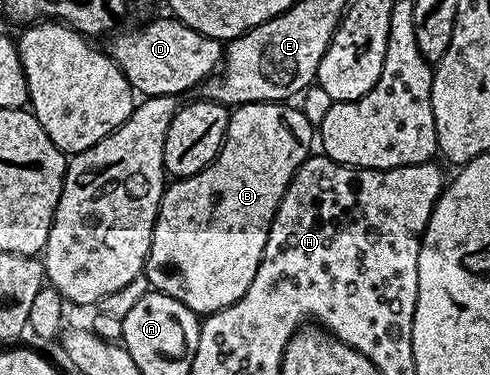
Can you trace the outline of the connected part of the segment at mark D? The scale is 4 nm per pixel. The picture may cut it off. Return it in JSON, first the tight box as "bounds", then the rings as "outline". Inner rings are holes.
{"bounds":[109,18,225,98],"outline":[[[174,18],[155,20],[144,28],[122,32],[114,37],[116,40],[112,42],[111,48],[109,47],[109,55],[125,74],[132,89],[143,98],[182,97],[183,92],[190,88],[191,91],[198,89],[199,85],[222,65],[225,55],[224,41],[209,38]]]}

